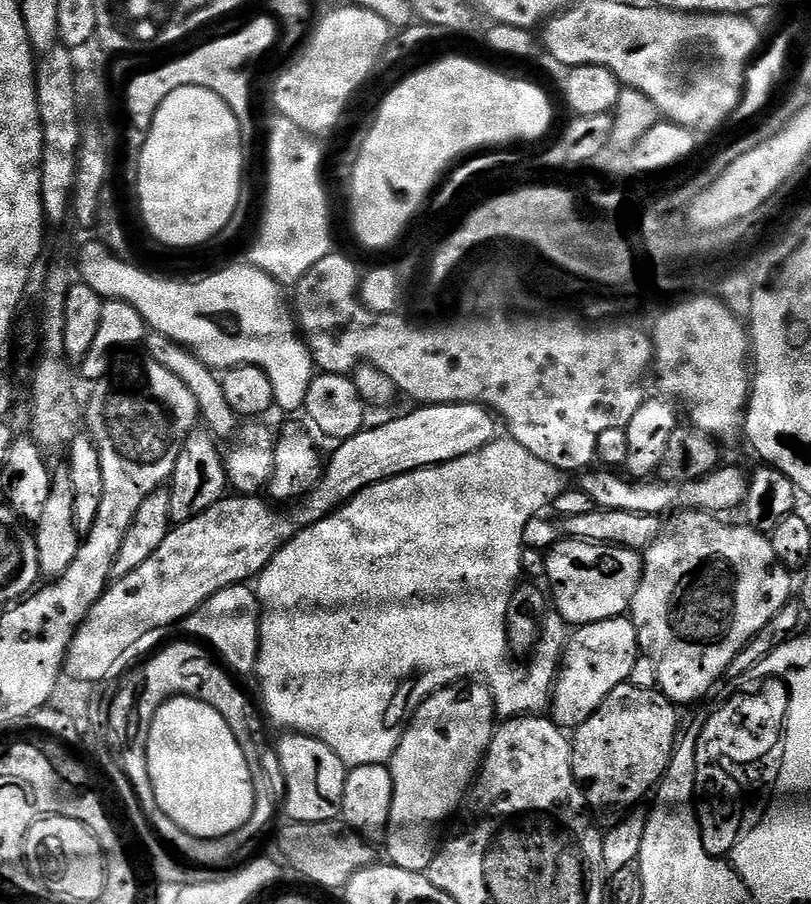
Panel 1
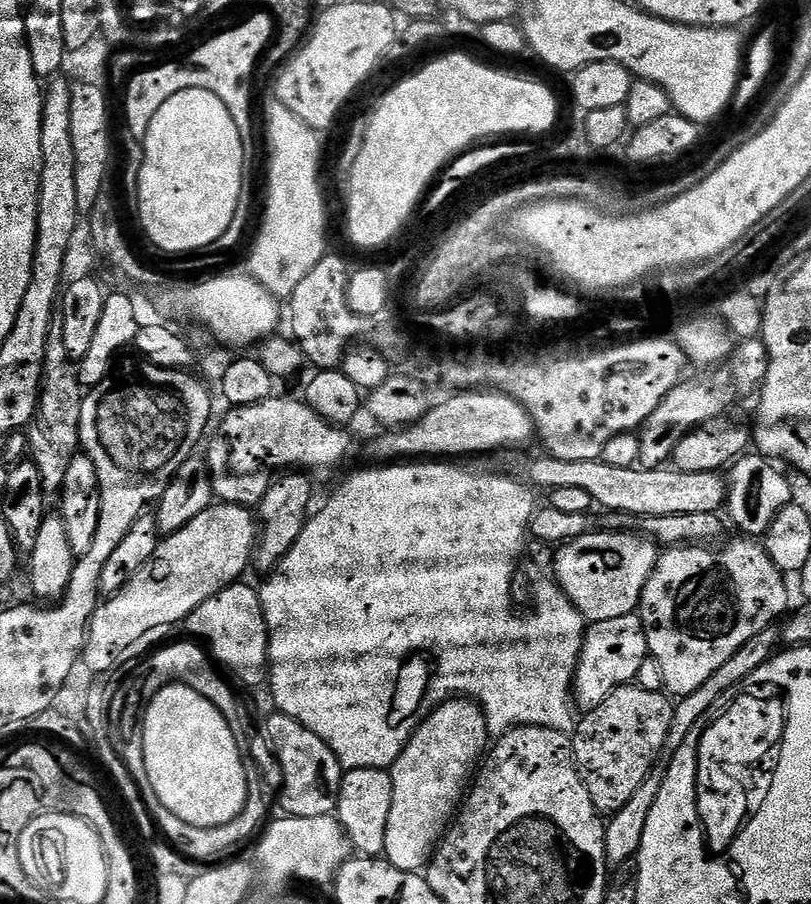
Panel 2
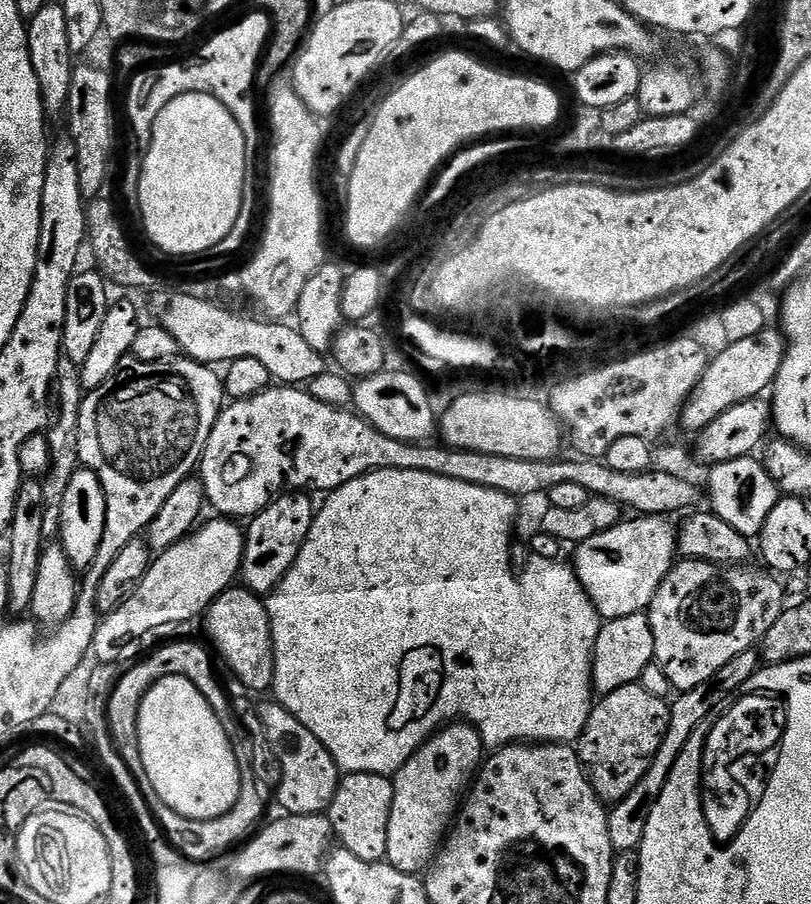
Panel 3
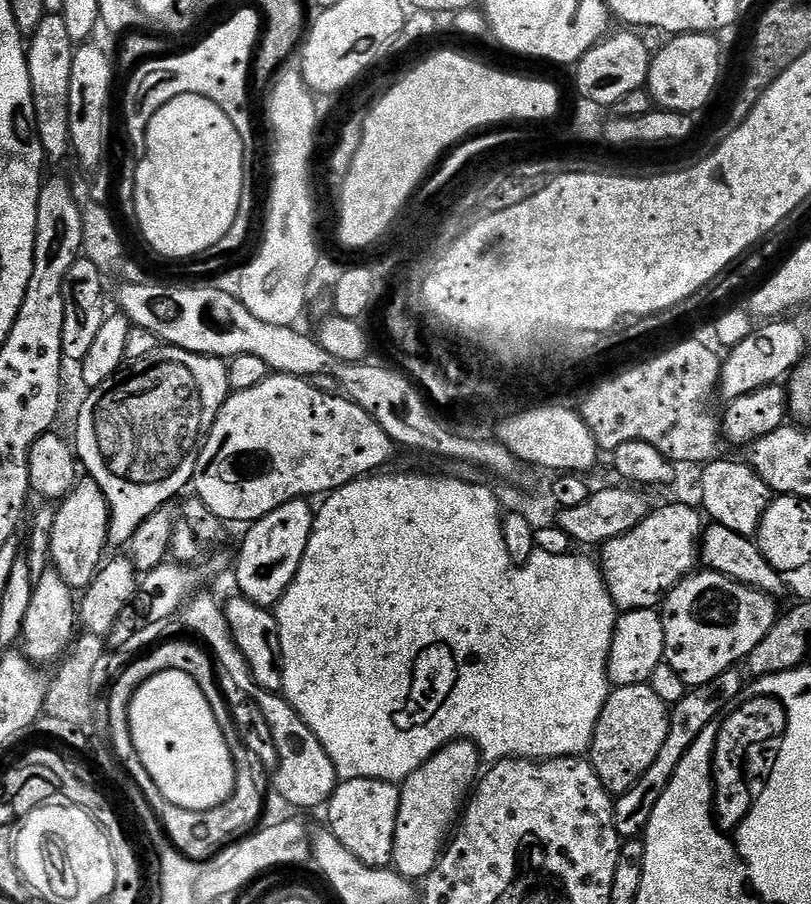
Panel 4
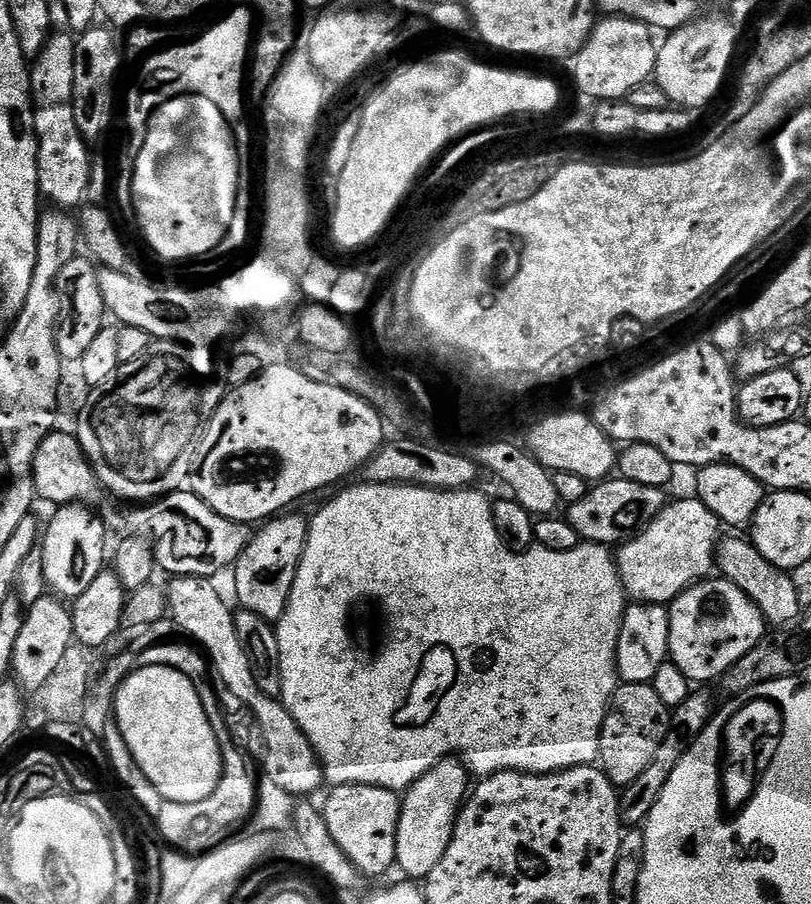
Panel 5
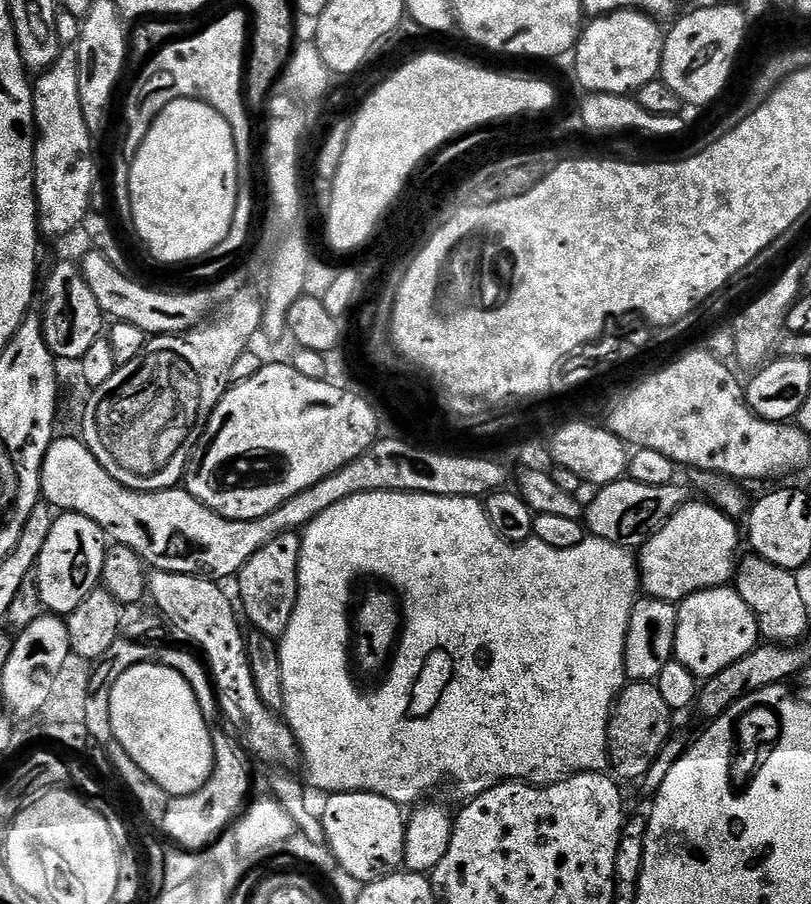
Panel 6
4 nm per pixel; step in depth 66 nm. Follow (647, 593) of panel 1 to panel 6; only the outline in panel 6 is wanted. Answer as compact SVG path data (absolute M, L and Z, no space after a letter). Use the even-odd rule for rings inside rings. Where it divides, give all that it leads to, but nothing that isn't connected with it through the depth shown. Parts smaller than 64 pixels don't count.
M735 587L707 588L679 601L674 658L698 678L707 678L718 674L718 670L726 670L726 666L738 662L738 658L756 649L761 640L756 615Z

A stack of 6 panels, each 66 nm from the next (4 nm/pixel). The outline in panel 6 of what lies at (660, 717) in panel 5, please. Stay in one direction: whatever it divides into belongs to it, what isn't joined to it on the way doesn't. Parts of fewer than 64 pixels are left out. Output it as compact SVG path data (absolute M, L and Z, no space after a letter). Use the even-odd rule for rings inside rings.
M625 683L620 697L616 699L616 705L612 708L612 717L608 723L608 762L611 771L621 781L639 781L647 774L652 763L658 758L662 746L666 746L669 736L673 735L672 719L673 710L666 706L655 683Z

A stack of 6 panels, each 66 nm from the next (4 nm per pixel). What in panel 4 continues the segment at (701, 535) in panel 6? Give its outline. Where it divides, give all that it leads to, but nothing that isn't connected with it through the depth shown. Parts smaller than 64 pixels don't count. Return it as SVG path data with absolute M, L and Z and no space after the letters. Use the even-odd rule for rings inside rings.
M664 504L661 508L653 507L648 517L638 526L634 526L634 530L613 540L607 540L602 545L599 549L598 567L604 573L604 581L617 609L656 608L667 596L668 591L697 567L698 543L702 533L701 513L697 512L688 504Z

